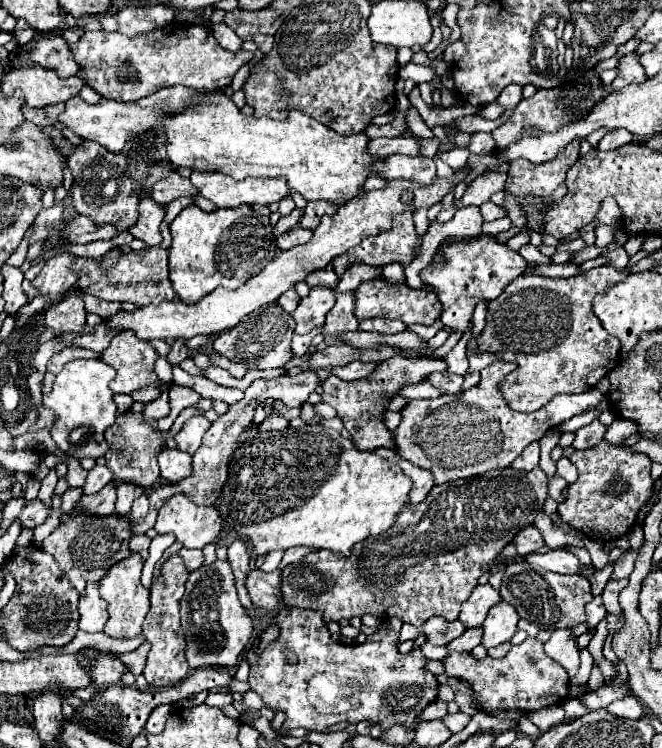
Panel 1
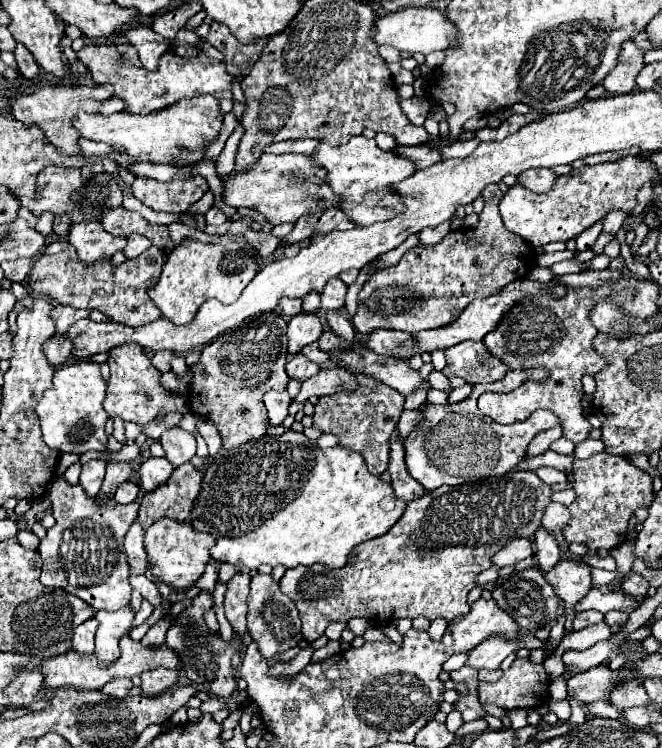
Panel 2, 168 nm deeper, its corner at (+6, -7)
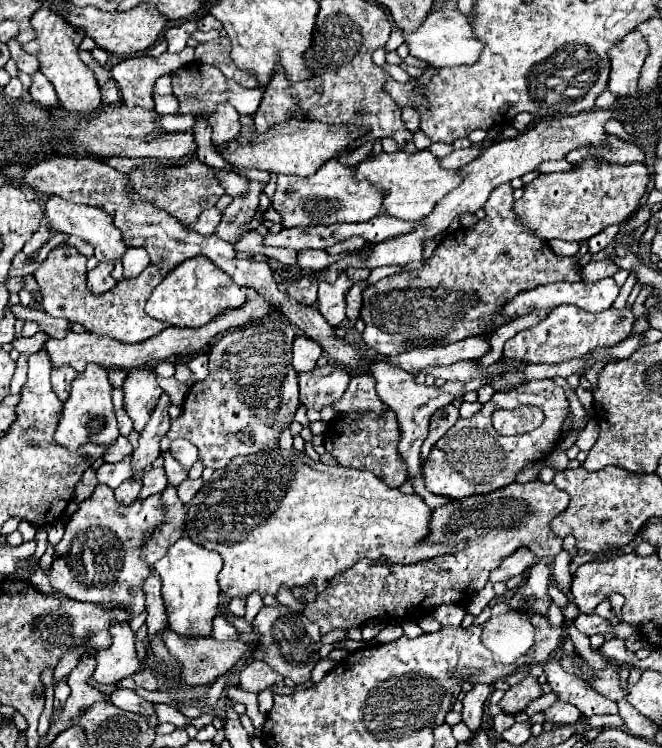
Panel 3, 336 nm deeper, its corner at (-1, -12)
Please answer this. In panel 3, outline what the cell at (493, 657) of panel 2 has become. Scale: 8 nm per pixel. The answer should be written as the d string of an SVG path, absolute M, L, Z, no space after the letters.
M473 682L471 692L465 694L463 698L463 722L477 732L481 728L481 718L483 718L483 704L485 700L491 696L493 692L493 684L485 684L485 682Z

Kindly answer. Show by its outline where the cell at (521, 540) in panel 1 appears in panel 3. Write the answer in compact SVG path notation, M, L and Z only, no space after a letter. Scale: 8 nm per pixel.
M519 548L511 556L501 560L501 566L495 572L491 572L489 580L491 582L501 582L501 580L507 582L509 578L525 572L533 562L535 562L535 554L529 548Z

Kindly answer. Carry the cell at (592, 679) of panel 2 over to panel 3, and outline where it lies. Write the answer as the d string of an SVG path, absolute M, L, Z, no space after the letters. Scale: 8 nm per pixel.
M557 700L551 708L545 710L545 716L553 724L573 724L579 720L581 712L573 704L565 704L563 700Z

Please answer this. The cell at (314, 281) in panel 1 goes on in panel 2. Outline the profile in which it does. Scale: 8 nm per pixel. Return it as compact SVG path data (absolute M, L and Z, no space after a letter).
M338 277L328 281L324 291L322 291L322 307L332 311L332 309L342 309L344 307L344 297L346 297L346 285Z

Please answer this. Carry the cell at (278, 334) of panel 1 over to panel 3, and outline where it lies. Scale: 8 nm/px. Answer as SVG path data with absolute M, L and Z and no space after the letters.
M277 314L277 318L265 318L227 332L209 352L209 376L189 388L181 416L171 420L171 428L167 432L169 440L187 438L193 442L199 448L203 466L213 470L223 468L237 454L275 450L281 430L293 420L293 412L299 406L297 372L291 366L293 338L295 328L281 314Z

